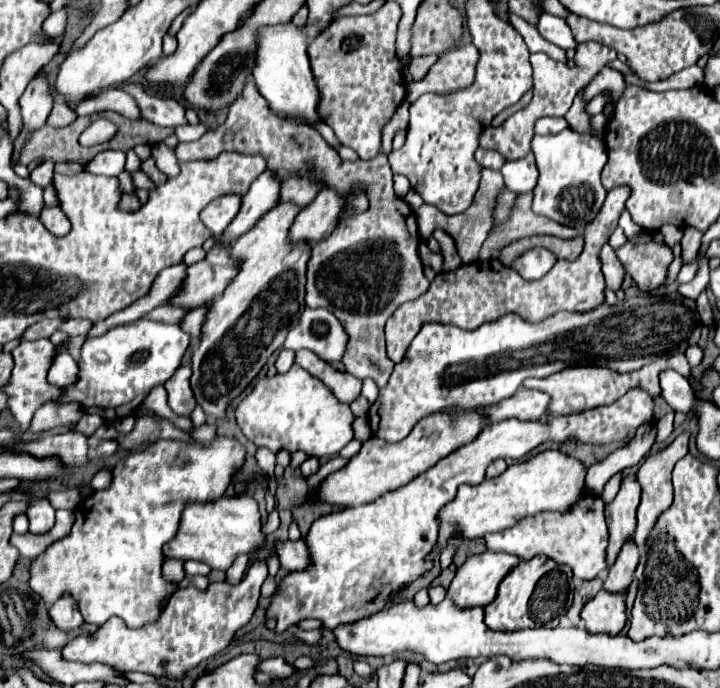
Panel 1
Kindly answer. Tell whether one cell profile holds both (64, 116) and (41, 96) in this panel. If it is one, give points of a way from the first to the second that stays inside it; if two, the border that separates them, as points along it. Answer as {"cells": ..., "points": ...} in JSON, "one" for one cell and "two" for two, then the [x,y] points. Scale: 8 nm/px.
{"cells":"two","points":[[46,125],[46,121],[49,117],[49,114],[52,108],[54,107],[54,93]]}

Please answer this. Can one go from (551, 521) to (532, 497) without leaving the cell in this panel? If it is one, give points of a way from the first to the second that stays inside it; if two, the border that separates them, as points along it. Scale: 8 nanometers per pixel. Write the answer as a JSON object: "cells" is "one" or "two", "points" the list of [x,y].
{"cells":"two","points":[[484,537],[490,533],[508,530],[523,516],[546,511],[567,511],[568,507],[573,506],[577,502],[582,489],[586,487]]}

